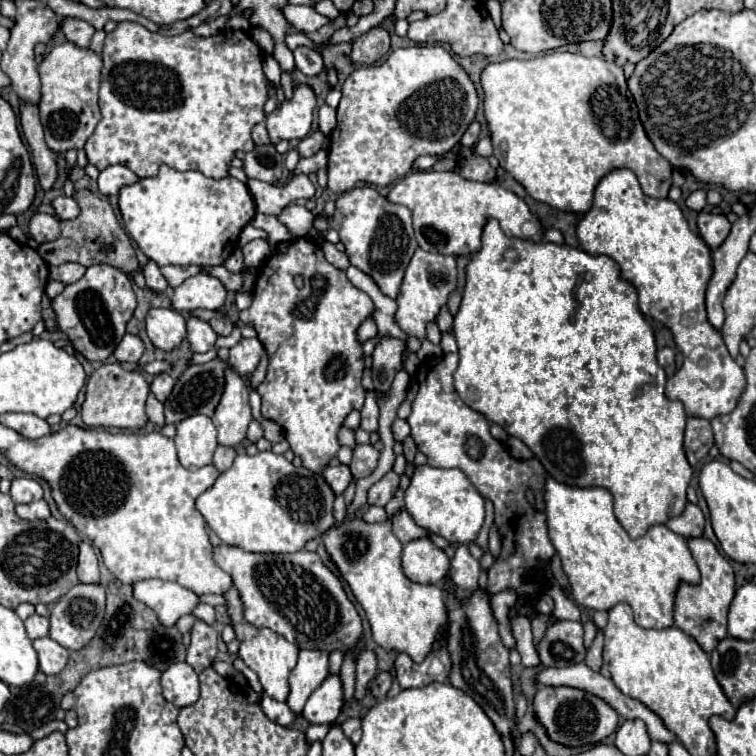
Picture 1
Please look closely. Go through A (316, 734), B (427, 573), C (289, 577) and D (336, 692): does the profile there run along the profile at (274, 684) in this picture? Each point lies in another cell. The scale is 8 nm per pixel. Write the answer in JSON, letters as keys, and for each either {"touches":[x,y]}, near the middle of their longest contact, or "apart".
{"A":"apart","B":"apart","C":{"touches":[261,627]},"D":"apart"}

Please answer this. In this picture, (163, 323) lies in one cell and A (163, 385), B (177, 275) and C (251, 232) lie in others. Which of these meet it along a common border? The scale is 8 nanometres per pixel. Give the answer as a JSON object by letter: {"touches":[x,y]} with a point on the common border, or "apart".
{"A":"apart","B":"apart","C":"apart"}

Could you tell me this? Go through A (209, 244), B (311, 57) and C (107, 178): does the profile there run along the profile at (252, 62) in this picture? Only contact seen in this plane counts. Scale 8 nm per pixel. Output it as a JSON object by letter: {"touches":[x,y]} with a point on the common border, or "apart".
{"A":{"touches":[184,170]},"B":"apart","C":{"touches":[125,166]}}

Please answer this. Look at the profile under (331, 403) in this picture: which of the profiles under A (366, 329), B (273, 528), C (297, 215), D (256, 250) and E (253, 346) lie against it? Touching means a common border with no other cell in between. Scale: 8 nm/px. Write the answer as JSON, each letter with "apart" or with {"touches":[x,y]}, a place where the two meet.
{"A":{"touches":[358,329]},"B":{"touches":[312,470]},"C":{"touches":[298,237]},"D":{"touches":[267,259]},"E":{"touches":[261,344]}}

